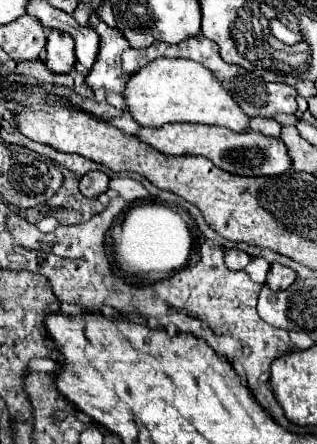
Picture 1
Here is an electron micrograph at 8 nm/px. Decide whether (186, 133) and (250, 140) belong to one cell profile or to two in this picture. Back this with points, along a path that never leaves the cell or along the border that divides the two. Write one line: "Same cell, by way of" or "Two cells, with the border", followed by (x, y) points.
Same cell, by way of (203, 140)

